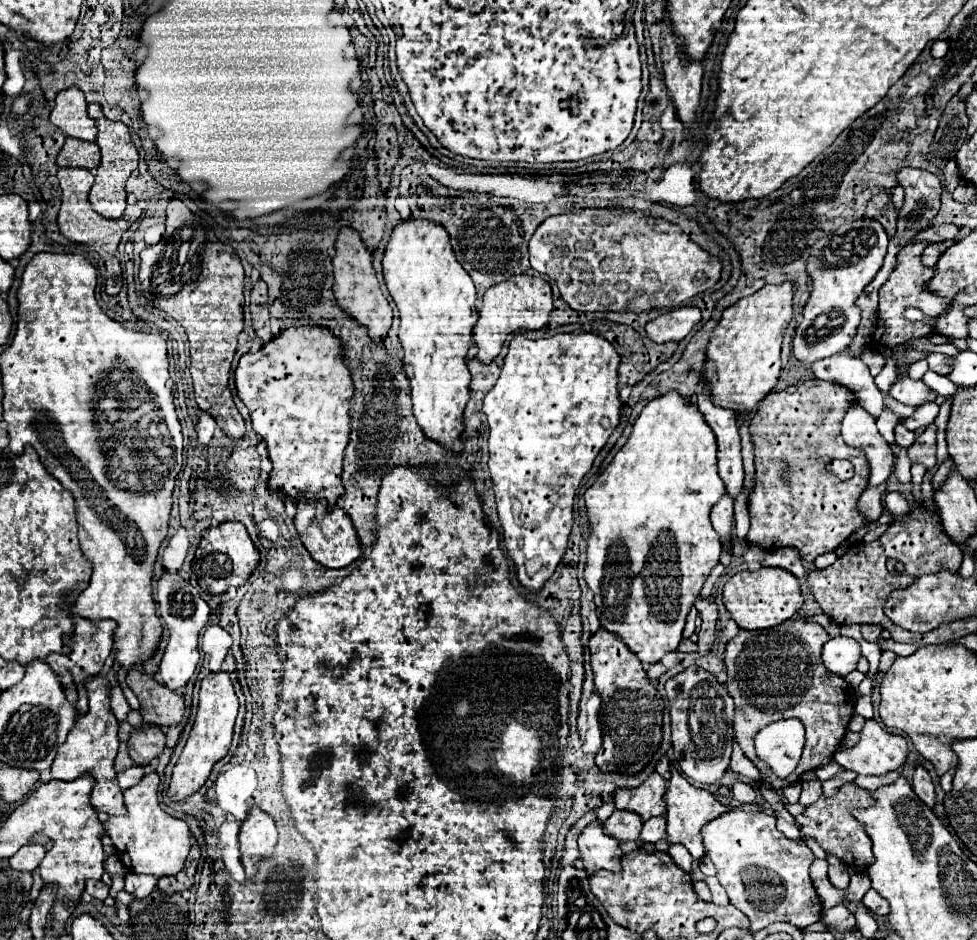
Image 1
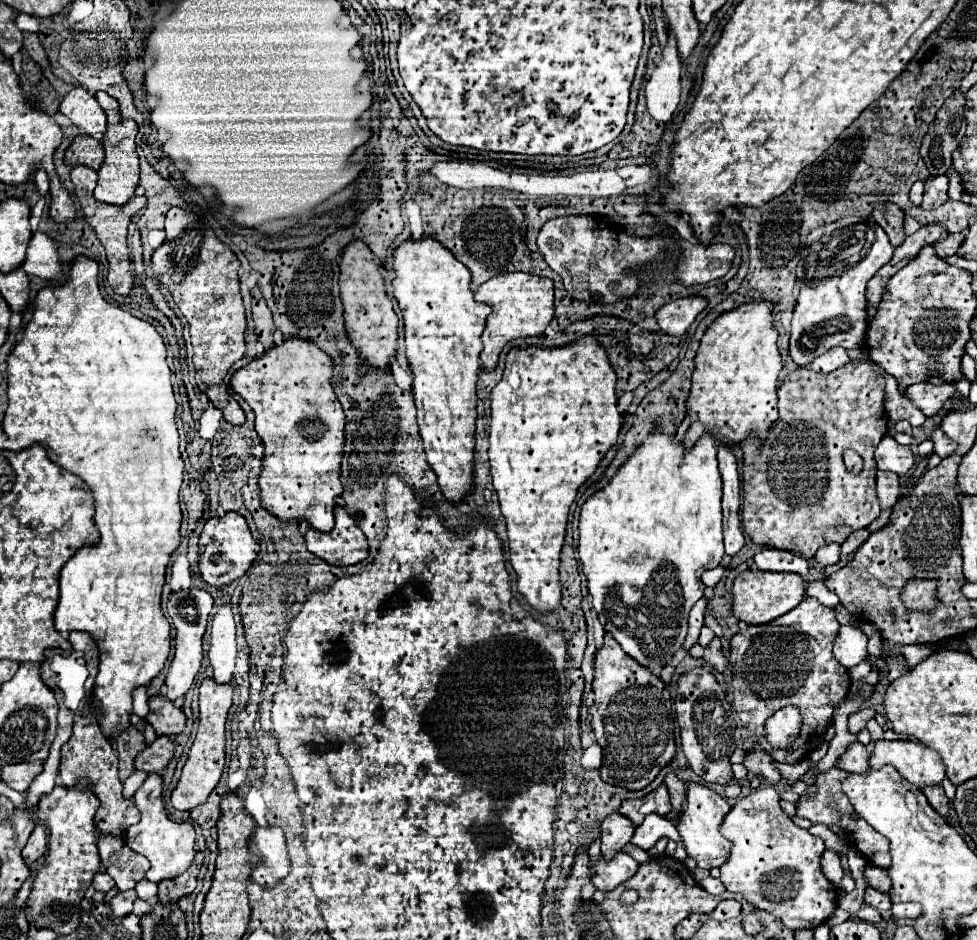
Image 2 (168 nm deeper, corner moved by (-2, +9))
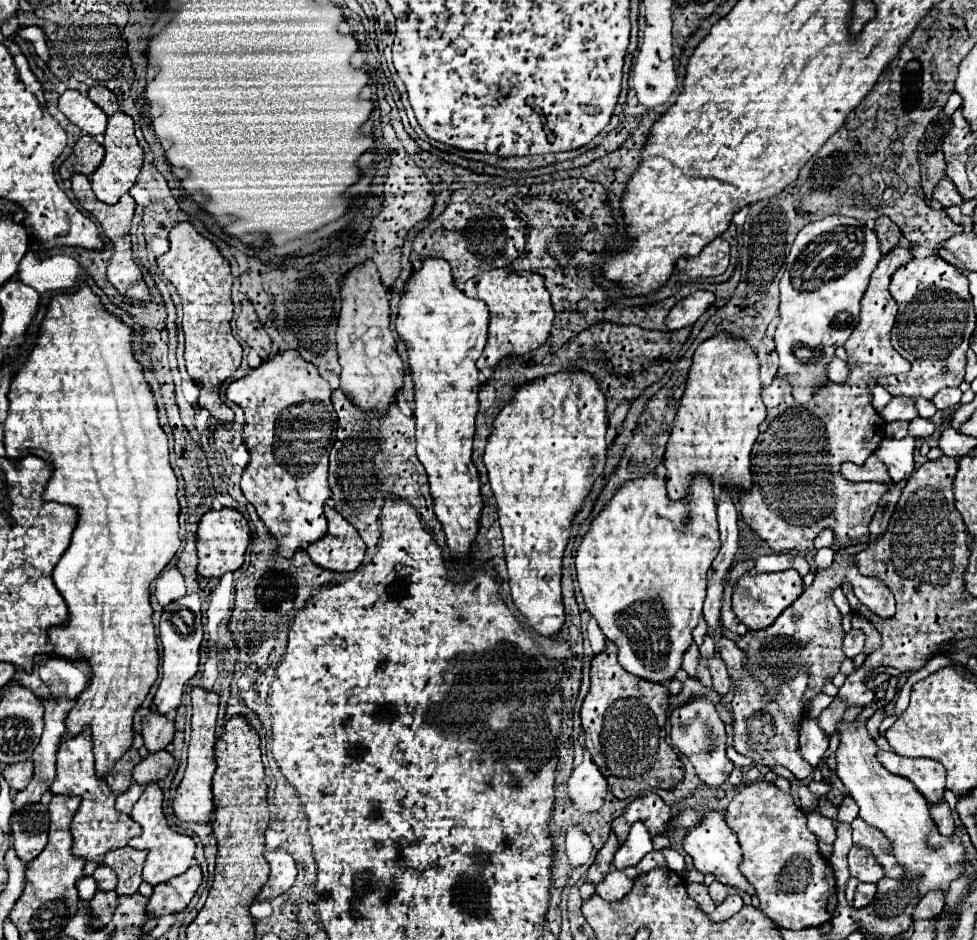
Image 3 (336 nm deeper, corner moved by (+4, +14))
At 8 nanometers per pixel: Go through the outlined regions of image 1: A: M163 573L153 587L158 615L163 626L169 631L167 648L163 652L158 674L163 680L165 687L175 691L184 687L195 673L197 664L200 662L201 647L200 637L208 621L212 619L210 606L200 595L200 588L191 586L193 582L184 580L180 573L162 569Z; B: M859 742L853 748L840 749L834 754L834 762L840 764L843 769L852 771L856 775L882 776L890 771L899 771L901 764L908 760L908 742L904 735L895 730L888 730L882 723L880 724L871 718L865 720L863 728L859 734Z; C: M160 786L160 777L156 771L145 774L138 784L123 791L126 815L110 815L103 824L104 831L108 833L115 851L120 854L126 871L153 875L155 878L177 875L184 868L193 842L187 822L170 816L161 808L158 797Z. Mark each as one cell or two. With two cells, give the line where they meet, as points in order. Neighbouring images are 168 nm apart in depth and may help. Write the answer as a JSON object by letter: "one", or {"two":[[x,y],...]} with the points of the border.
{"A":"one","B":"one","C":"one"}

